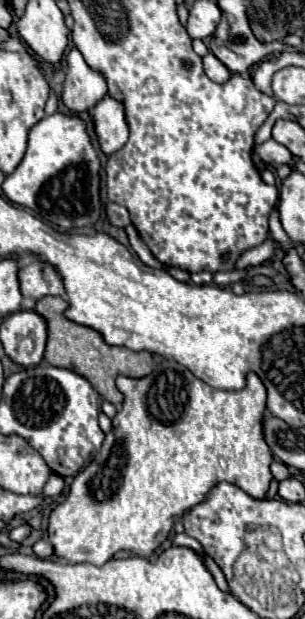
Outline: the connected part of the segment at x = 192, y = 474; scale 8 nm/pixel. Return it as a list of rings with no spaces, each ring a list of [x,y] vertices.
[[[164,360],[154,368],[154,372],[150,376],[146,376],[142,380],[120,376],[116,380],[116,386],[124,394],[124,402],[122,402],[122,410],[112,420],[112,430],[106,434],[104,446],[100,448],[96,458],[74,478],[72,486],[70,486],[70,494],[66,496],[66,500],[62,504],[58,504],[52,510],[52,514],[48,518],[48,542],[54,546],[54,554],[58,558],[64,558],[64,560],[68,560],[72,564],[76,564],[76,562],[104,564],[106,560],[110,560],[120,550],[128,550],[128,552],[132,552],[132,554],[136,554],[140,558],[148,558],[168,538],[170,530],[174,528],[174,522],[184,512],[188,512],[192,506],[204,502],[208,492],[220,482],[236,484],[240,490],[244,490],[252,498],[264,498],[266,496],[268,484],[272,480],[272,474],[270,474],[272,454],[270,454],[270,448],[266,446],[264,436],[262,436],[262,414],[264,414],[264,408],[266,408],[266,388],[264,388],[264,384],[260,382],[260,378],[256,374],[248,376],[246,388],[242,388],[238,392],[226,392],[226,390],[214,390],[212,386],[200,382],[186,366],[182,366],[182,364],[174,362],[174,360]]]

